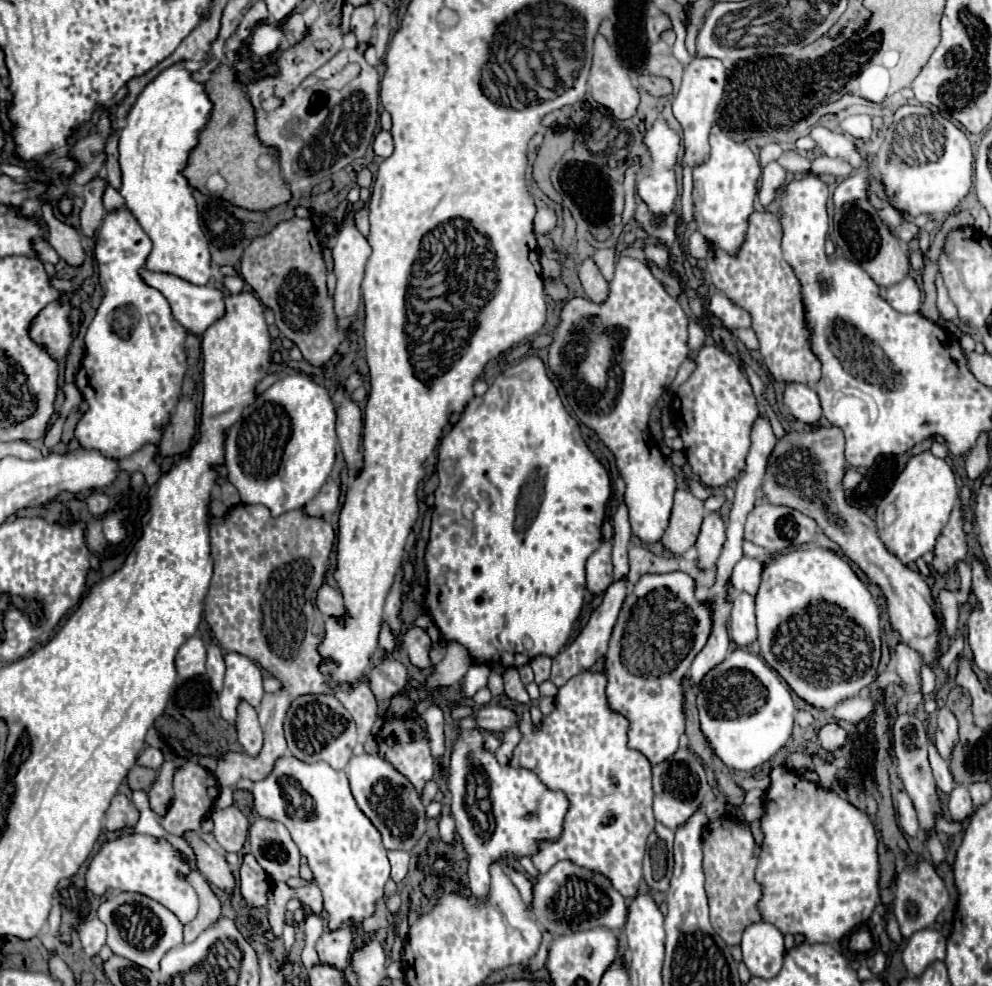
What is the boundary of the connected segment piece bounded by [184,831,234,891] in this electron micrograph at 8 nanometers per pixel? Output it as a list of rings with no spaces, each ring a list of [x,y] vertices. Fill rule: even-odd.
[[[186,831],[184,841],[192,847],[192,851],[196,855],[198,871],[210,883],[214,883],[216,887],[232,891],[234,889],[234,877],[232,877],[232,871],[230,871],[230,867],[228,867],[228,863],[224,859],[224,855],[218,849],[214,849],[212,845],[208,845],[200,837],[200,833],[196,833],[196,831]]]

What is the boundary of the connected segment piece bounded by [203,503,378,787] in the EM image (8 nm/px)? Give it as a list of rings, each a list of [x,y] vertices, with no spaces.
[[[246,503],[232,507],[228,519],[210,529],[214,573],[204,601],[204,619],[224,651],[236,651],[254,659],[284,683],[282,691],[264,695],[262,699],[258,719],[264,731],[264,745],[260,753],[248,757],[246,753],[232,755],[230,751],[218,759],[214,777],[222,787],[234,787],[244,777],[252,781],[264,779],[272,771],[274,761],[286,751],[282,723],[290,701],[298,695],[336,695],[354,717],[360,737],[370,737],[378,703],[368,681],[360,679],[350,685],[334,685],[318,671],[320,655],[316,655],[316,643],[324,635],[324,617],[316,611],[316,587],[324,583],[334,539],[336,533],[328,521],[306,517],[302,509],[274,519],[266,507]]]

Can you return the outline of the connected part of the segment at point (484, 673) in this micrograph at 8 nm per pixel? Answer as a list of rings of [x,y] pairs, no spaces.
[[[474,663],[474,665],[468,669],[466,677],[464,677],[464,689],[462,689],[462,693],[464,693],[466,697],[472,697],[478,689],[486,687],[486,679],[488,679],[488,675],[490,675],[488,665]]]

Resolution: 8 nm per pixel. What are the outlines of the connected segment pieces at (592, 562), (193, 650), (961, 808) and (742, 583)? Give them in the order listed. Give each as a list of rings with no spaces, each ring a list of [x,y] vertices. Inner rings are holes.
[[[604,541],[600,545],[600,549],[588,559],[586,563],[586,581],[588,581],[588,589],[596,595],[604,593],[608,589],[608,585],[612,583],[612,543]]]
[[[190,637],[174,659],[176,671],[182,679],[190,679],[202,675],[206,671],[206,647],[200,637]]]
[[[956,785],[952,789],[950,801],[948,801],[948,811],[950,811],[950,817],[954,821],[968,819],[974,813],[974,803],[970,799],[970,793],[968,793],[966,785]]]
[[[742,557],[736,565],[734,565],[734,573],[732,573],[732,587],[736,591],[744,591],[750,595],[756,595],[758,585],[760,585],[760,573],[762,573],[762,563],[750,557]]]

